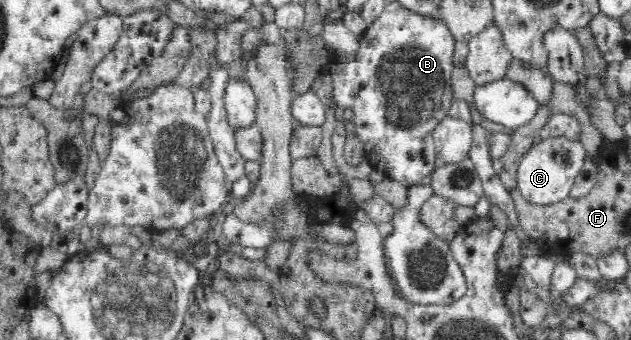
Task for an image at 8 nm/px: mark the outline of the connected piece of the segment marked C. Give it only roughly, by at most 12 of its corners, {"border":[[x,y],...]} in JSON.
{"border":[[549,137],[519,161],[516,188],[531,204],[567,199],[588,156]]}

